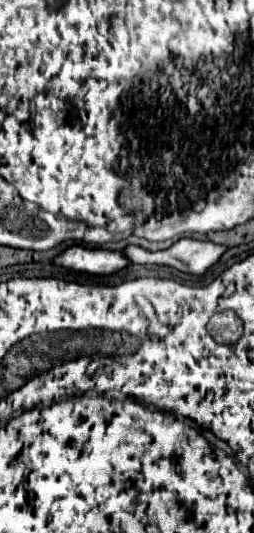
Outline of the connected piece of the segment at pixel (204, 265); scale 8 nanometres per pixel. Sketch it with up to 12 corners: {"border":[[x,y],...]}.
{"border":[[178,239],[164,251],[128,245],[130,263],[170,265],[202,275],[224,245]]}

